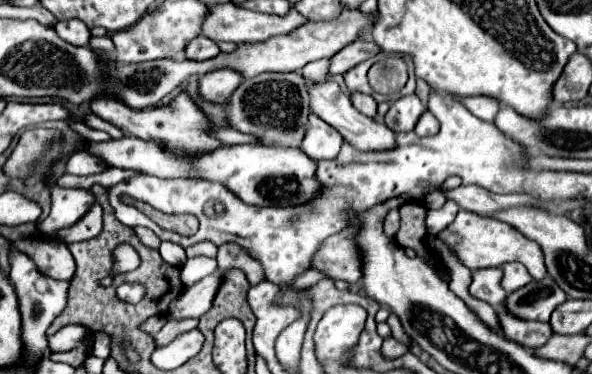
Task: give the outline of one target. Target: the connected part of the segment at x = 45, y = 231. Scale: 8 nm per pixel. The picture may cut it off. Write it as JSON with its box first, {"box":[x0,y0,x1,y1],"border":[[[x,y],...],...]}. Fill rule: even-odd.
{"box":[38,185,94,237],"border":[[[52,185],[52,211],[44,221],[38,223],[38,235],[54,237],[54,231],[74,225],[92,203],[94,197],[90,191],[60,189],[58,185]]]}

